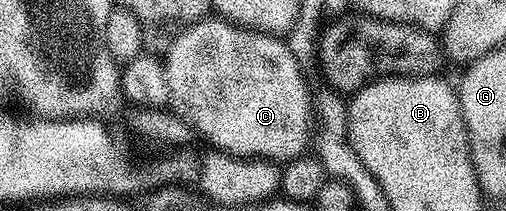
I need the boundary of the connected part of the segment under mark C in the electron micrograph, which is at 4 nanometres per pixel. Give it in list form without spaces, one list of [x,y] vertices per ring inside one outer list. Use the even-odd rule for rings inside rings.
[[[204,18],[191,28],[186,28],[177,39],[168,46],[165,53],[167,77],[169,78],[170,107],[178,112],[181,118],[190,122],[192,129],[204,136],[210,147],[221,152],[228,152],[231,156],[244,158],[262,158],[272,162],[286,162],[304,155],[309,148],[309,135],[312,131],[313,120],[313,92],[307,89],[307,80],[303,77],[304,65],[295,57],[293,50],[289,50],[286,39],[269,32],[254,32],[251,28],[238,27],[222,18]]]

